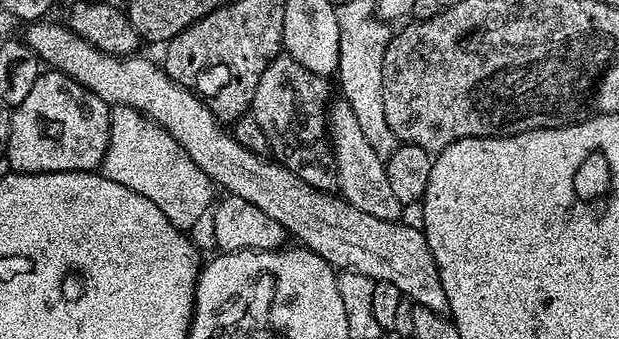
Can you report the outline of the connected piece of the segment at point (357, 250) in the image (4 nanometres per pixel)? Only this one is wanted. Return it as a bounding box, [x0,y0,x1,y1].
[23,22,449,314]

